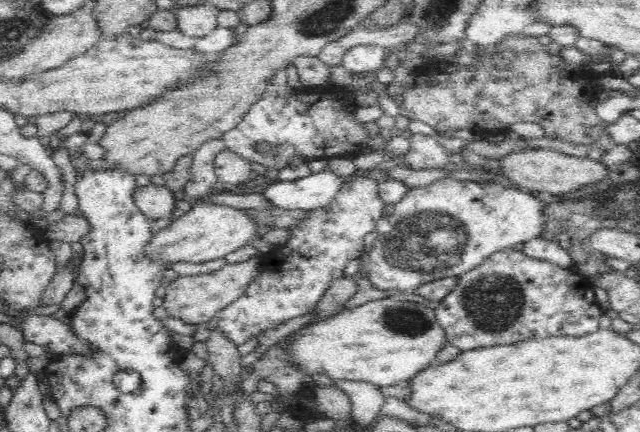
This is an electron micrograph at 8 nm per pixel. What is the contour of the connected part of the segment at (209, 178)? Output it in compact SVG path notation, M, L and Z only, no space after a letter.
M222 138L205 140L199 149L194 152L195 165L193 165L192 180L182 189L184 198L190 202L200 199L211 186L218 181L214 171L214 160L220 151L223 151L226 143Z

